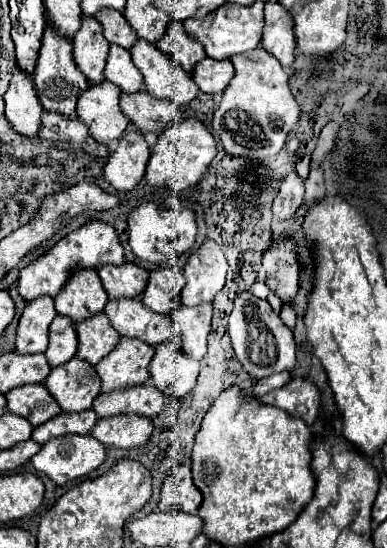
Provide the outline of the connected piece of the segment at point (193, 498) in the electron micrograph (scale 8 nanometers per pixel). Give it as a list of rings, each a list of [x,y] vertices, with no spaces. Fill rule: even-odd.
[[[180,464],[172,470],[170,478],[162,484],[162,494],[160,494],[160,510],[162,512],[172,512],[172,510],[182,510],[196,514],[200,508],[202,494],[196,490],[192,484],[192,474],[190,474],[190,464]]]

